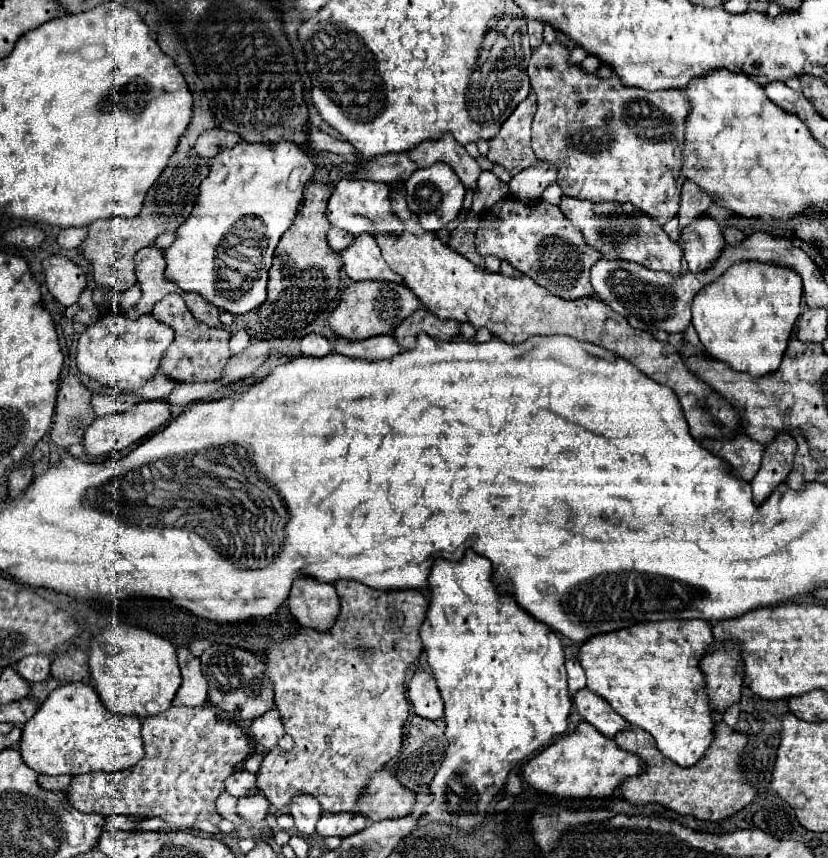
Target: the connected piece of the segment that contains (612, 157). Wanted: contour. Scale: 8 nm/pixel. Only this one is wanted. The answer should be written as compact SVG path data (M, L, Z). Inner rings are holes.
M543 43L533 49L529 59L531 91L537 95L537 113L533 117L533 141L531 147L541 161L549 161L557 167L557 183L563 195L589 199L589 201L631 201L637 209L651 217L667 221L679 209L679 195L685 183L681 175L681 149L685 117L689 113L689 99L679 89L643 91L639 87L615 85L615 97L605 95L609 101L597 99L597 89L603 87L603 79L597 73L587 73L581 65L569 63L569 47L563 43Z

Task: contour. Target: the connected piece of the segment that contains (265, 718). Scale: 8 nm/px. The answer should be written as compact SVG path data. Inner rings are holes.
M275 709L257 717L249 727L249 737L255 745L255 749L261 753L269 753L283 735L285 735L285 729L283 729L283 723Z

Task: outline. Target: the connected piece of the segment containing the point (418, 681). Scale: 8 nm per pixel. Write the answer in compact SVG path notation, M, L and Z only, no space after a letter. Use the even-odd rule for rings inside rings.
M417 671L409 681L407 693L417 715L425 719L443 717L443 697L439 697L439 687L435 685L435 677L431 673Z

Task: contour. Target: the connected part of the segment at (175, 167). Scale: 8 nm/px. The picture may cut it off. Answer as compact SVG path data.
M173 153L167 169L159 175L159 181L147 191L141 213L135 219L99 219L87 227L87 237L79 245L77 253L91 267L91 277L97 287L109 287L113 291L127 291L135 281L135 253L145 245L151 245L167 229L177 229L189 217L195 203L199 183L209 175L205 159L191 153Z

